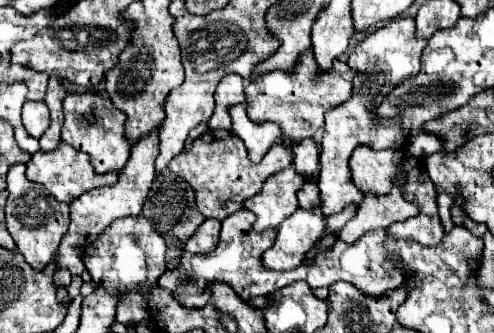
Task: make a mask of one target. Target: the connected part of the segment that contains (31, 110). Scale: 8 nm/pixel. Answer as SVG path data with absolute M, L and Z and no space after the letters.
M25 101L23 105L23 125L25 125L25 131L39 139L45 129L49 127L49 111L47 111L47 105L43 101Z

